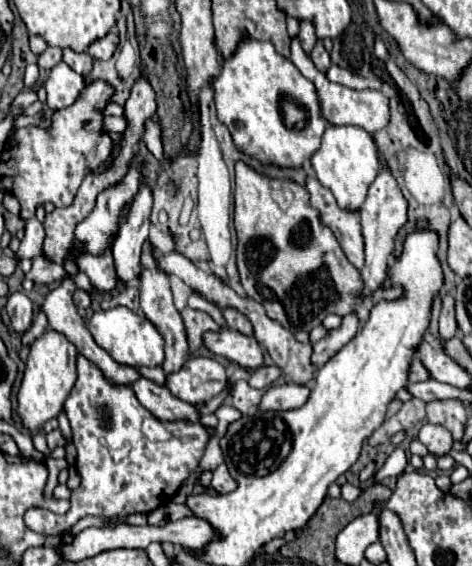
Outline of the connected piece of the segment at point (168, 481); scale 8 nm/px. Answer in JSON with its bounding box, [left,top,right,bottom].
[25,354,209,544]

